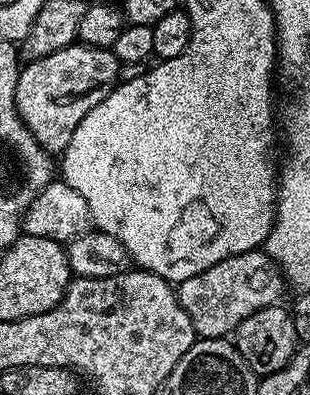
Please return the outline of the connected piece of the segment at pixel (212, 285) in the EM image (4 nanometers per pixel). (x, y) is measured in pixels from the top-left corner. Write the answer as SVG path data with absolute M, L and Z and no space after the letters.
M262 248L240 252L240 256L230 254L228 260L220 260L220 264L212 264L212 268L204 268L204 272L196 276L188 276L188 280L176 286L180 308L188 312L188 320L192 320L198 338L233 335L252 312L279 305L285 290L288 290L288 283L282 271Z

